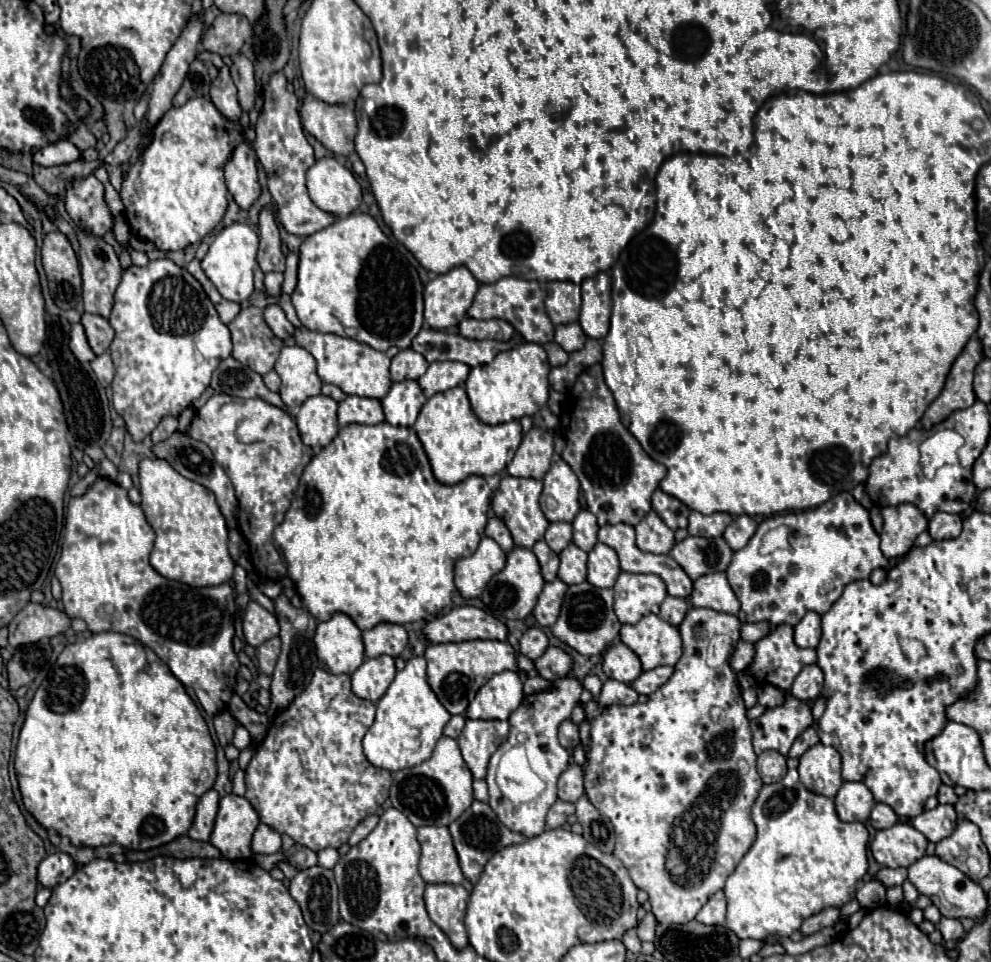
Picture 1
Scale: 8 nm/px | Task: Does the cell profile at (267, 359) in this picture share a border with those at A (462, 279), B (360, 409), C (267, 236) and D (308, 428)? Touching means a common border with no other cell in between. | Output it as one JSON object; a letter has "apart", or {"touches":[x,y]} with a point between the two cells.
{"A":"apart","B":"apart","C":"apart","D":"apart"}

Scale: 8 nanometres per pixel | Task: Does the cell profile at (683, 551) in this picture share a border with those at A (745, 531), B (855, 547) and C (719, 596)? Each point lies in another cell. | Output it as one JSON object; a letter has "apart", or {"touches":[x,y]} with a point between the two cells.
{"A":{"touches":[727,543]},"B":{"touches":[730,560]},"C":{"touches":[709,573]}}

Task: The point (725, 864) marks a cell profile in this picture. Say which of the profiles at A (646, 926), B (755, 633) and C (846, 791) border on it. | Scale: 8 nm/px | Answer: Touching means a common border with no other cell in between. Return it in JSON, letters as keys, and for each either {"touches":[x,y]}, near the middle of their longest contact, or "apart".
{"A":{"touches":[655,918]},"B":{"touches":[739,631]},"C":"apart"}

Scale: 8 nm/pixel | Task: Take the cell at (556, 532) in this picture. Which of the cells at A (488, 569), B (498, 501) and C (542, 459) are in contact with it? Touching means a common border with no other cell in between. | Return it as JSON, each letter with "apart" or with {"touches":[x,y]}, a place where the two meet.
{"A":"apart","B":{"touches":[545,530]},"C":"apart"}

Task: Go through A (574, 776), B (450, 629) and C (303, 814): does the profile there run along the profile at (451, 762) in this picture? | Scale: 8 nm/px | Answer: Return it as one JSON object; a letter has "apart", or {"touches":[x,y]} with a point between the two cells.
{"A":"apart","B":"apart","C":{"touches":[390,787]}}

